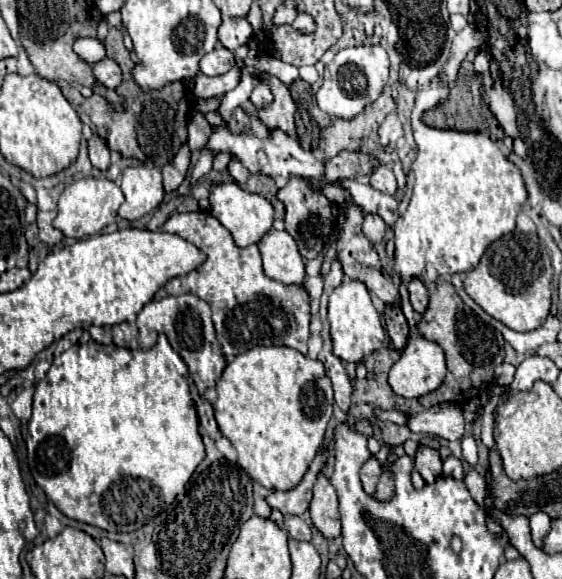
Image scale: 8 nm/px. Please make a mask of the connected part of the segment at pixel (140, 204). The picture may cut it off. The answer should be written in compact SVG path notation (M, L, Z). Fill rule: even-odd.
M130 166L122 174L122 192L126 196L118 216L126 220L138 220L154 210L164 196L162 174L154 166Z

